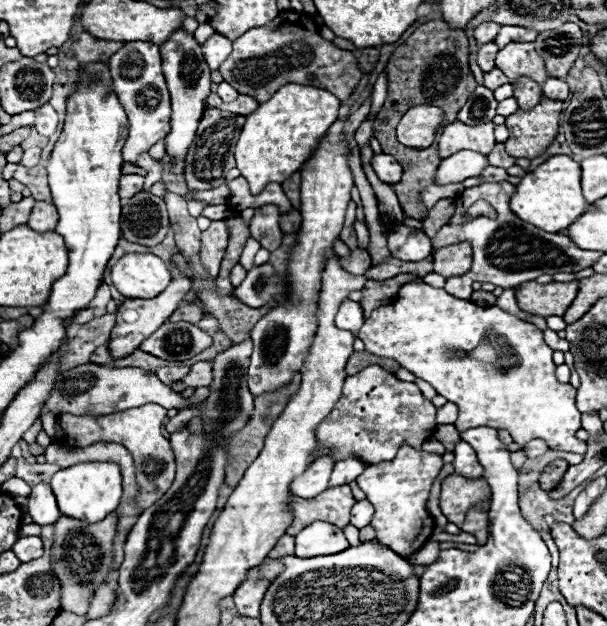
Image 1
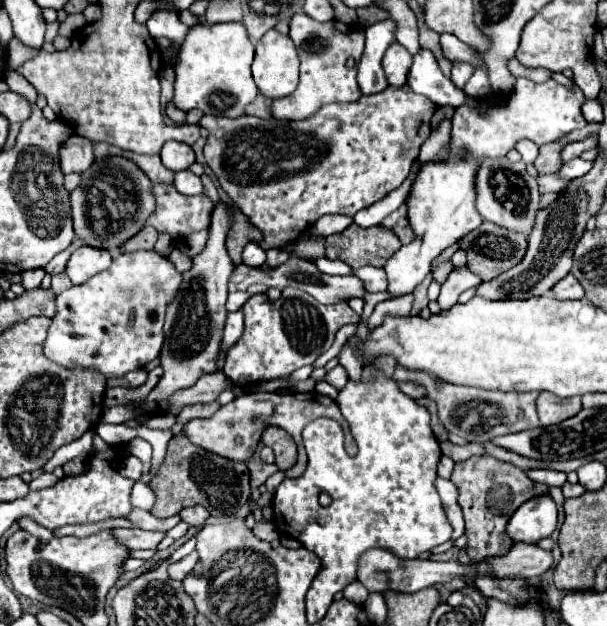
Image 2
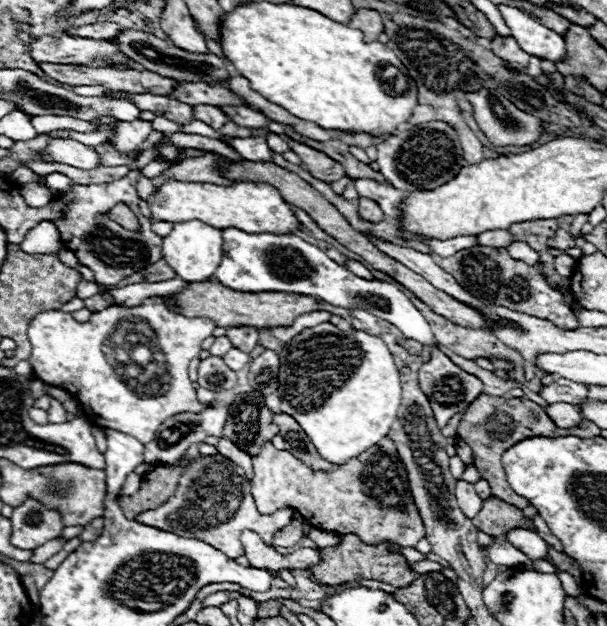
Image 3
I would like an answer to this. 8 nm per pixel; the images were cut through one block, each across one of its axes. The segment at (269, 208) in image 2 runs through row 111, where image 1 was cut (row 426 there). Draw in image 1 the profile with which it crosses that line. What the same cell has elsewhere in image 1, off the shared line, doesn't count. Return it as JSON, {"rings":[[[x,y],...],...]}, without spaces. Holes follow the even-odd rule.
{"rings":[[[368,366],[344,380],[340,400],[316,428],[316,438],[322,450],[320,456],[332,456],[334,460],[358,456],[368,464],[386,462],[396,456],[404,442],[420,448],[432,436],[430,430],[436,428],[434,418],[436,406],[422,396],[414,382],[402,382],[380,366]]]}

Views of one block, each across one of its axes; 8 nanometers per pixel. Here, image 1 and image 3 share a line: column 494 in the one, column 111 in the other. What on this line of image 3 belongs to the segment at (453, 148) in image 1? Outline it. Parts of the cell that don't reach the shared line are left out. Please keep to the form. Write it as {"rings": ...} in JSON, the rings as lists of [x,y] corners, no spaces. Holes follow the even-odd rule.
{"rings":[[[142,120],[118,122],[114,124],[114,128],[116,128],[116,136],[110,140],[110,144],[116,146],[116,150],[120,150],[122,154],[132,152],[152,132],[150,122],[142,122]]]}

